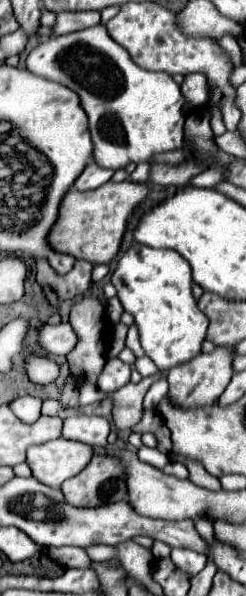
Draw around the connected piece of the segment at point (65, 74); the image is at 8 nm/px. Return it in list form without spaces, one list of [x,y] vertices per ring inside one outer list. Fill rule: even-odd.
[[[95,25],[87,27],[69,35],[61,37],[51,37],[49,41],[37,45],[27,61],[27,69],[39,77],[45,77],[49,81],[55,81],[63,87],[73,89],[79,99],[81,107],[89,117],[89,131],[93,137],[93,161],[105,169],[123,169],[129,161],[141,163],[149,161],[157,153],[173,151],[179,149],[183,143],[183,123],[185,117],[181,113],[181,107],[185,103],[185,97],[181,93],[181,87],[173,81],[169,73],[159,73],[157,71],[145,71],[139,65],[135,65],[119,43],[109,37],[105,25]]]

